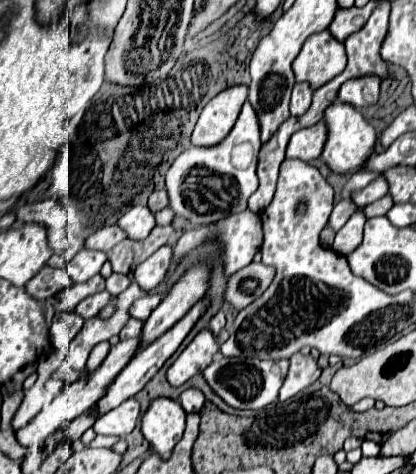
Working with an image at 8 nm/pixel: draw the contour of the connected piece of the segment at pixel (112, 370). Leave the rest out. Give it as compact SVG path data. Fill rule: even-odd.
M124 339L124 341L120 341L118 345L110 347L108 357L104 359L104 363L102 363L96 371L92 371L92 373L90 373L86 379L82 379L82 381L76 381L76 383L72 383L72 385L66 385L66 387L52 399L52 403L44 405L42 411L40 411L28 425L24 425L22 429L16 431L18 443L20 443L22 447L38 445L38 443L42 443L48 435L52 435L58 427L62 427L64 423L70 423L70 421L76 419L78 415L90 411L90 405L94 405L94 401L98 399L98 395L102 395L102 389L106 389L106 385L110 385L110 381L114 381L114 377L124 369L124 365L132 359L132 355L136 353L136 349L138 349L138 339Z

